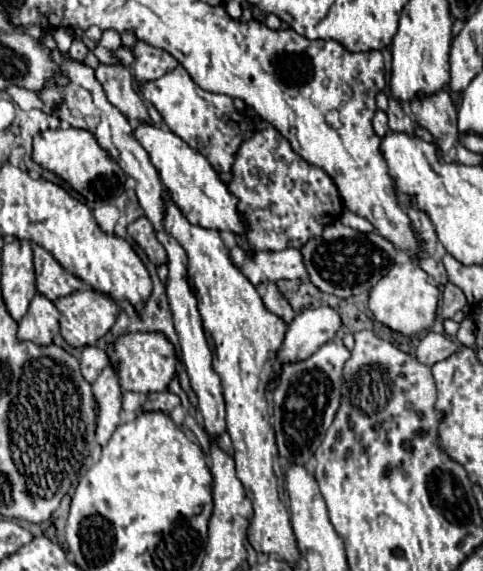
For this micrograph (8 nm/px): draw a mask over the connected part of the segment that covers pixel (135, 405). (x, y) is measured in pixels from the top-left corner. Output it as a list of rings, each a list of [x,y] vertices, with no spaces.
[[[124,392],[124,402],[122,408],[126,412],[138,414],[142,410],[142,402],[146,402],[146,394],[136,394],[136,392]]]

